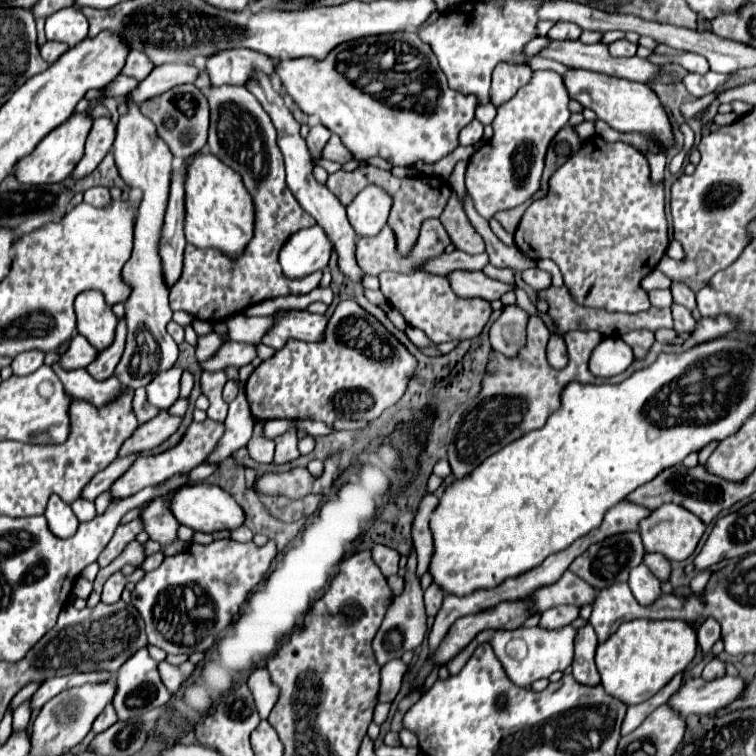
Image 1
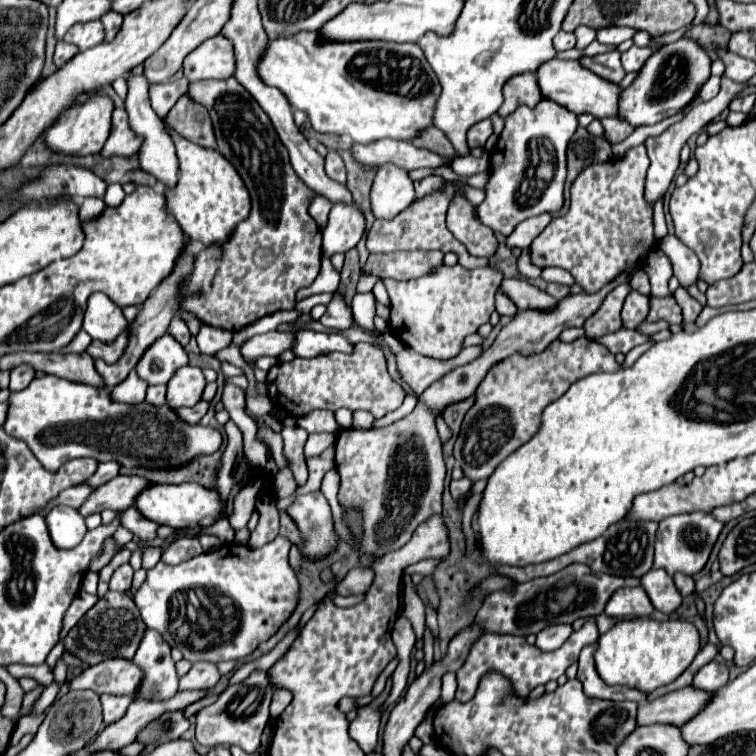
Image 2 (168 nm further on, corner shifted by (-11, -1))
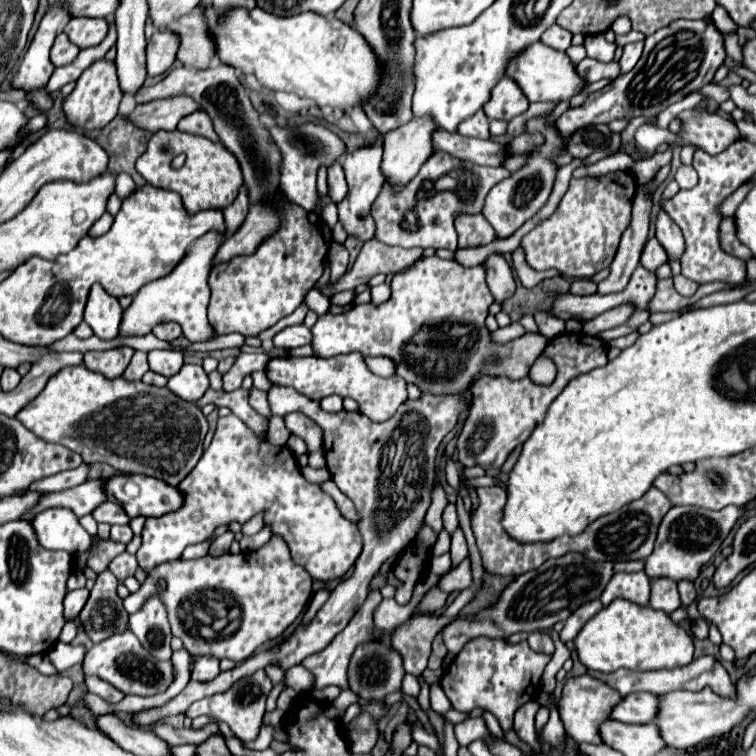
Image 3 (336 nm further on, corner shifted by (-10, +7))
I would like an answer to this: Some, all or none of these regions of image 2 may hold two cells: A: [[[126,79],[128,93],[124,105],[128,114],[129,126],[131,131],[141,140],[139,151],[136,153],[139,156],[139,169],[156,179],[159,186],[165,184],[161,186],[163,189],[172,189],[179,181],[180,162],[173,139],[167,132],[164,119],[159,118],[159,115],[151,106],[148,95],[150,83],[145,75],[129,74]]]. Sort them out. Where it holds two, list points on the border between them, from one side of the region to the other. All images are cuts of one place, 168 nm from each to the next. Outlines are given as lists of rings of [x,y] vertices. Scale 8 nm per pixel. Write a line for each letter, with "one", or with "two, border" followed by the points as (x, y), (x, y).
A: one

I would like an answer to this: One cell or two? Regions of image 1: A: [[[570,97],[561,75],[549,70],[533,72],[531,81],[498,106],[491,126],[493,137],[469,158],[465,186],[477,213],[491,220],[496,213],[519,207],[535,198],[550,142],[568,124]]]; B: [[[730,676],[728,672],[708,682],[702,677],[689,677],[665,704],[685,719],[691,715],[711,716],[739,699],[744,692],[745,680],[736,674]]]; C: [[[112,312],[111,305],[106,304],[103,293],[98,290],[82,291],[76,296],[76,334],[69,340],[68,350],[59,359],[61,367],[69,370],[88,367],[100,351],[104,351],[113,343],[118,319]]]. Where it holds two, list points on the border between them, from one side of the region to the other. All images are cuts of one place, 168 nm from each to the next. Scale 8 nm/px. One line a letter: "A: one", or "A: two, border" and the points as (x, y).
A: one
B: one
C: two, border (76, 333), (81, 334), (98, 352)

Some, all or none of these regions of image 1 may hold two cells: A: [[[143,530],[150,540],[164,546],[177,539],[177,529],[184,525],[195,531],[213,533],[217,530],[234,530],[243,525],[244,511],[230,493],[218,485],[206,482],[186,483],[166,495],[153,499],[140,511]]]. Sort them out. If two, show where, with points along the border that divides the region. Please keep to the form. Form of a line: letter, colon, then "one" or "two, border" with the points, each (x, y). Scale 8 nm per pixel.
A: two, border (168, 493), (168, 510), (180, 524)

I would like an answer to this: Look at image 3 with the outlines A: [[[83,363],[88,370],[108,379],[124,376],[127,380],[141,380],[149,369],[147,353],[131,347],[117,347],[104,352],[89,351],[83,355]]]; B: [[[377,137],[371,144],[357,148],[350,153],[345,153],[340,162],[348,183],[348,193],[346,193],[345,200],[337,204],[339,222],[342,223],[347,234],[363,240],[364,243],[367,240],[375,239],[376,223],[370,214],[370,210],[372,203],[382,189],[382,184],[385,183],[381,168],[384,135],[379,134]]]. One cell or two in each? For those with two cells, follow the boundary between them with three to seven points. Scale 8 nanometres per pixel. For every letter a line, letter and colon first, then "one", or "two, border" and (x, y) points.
A: two, border (135, 351), (125, 367), (123, 375)
B: one

